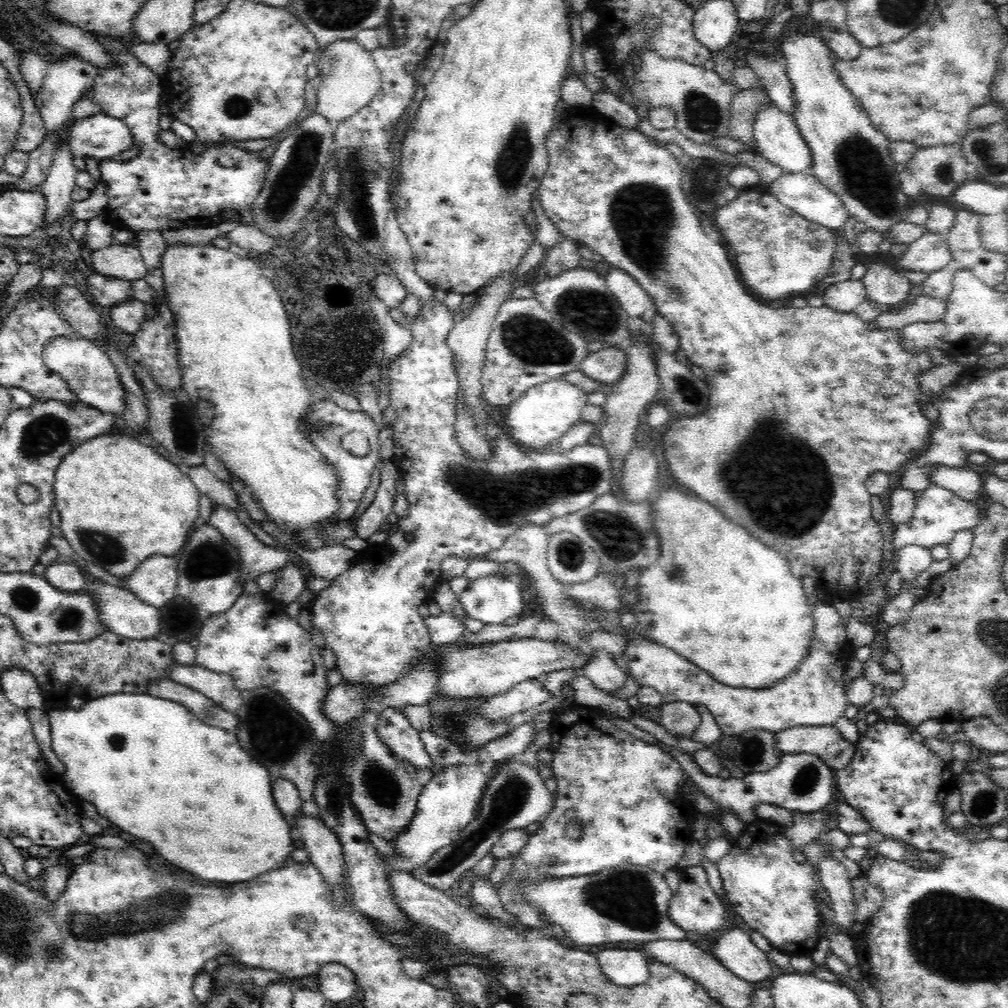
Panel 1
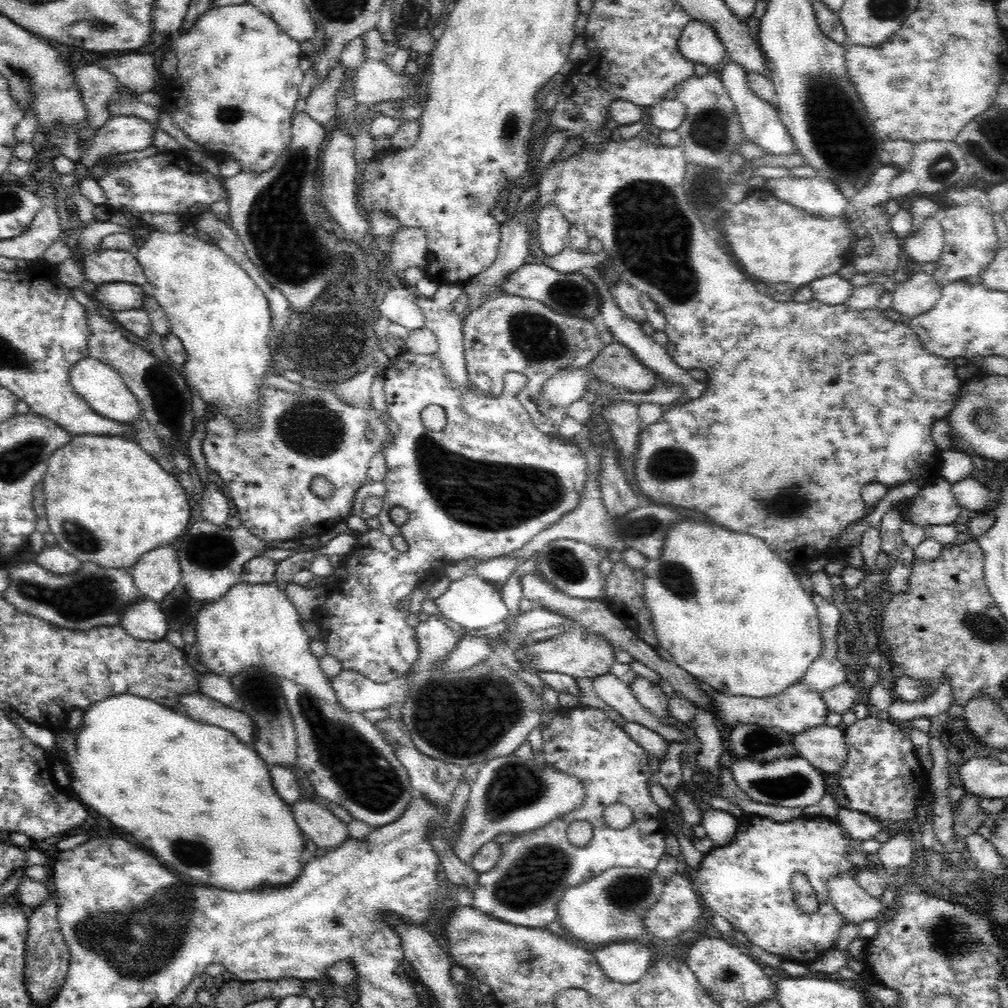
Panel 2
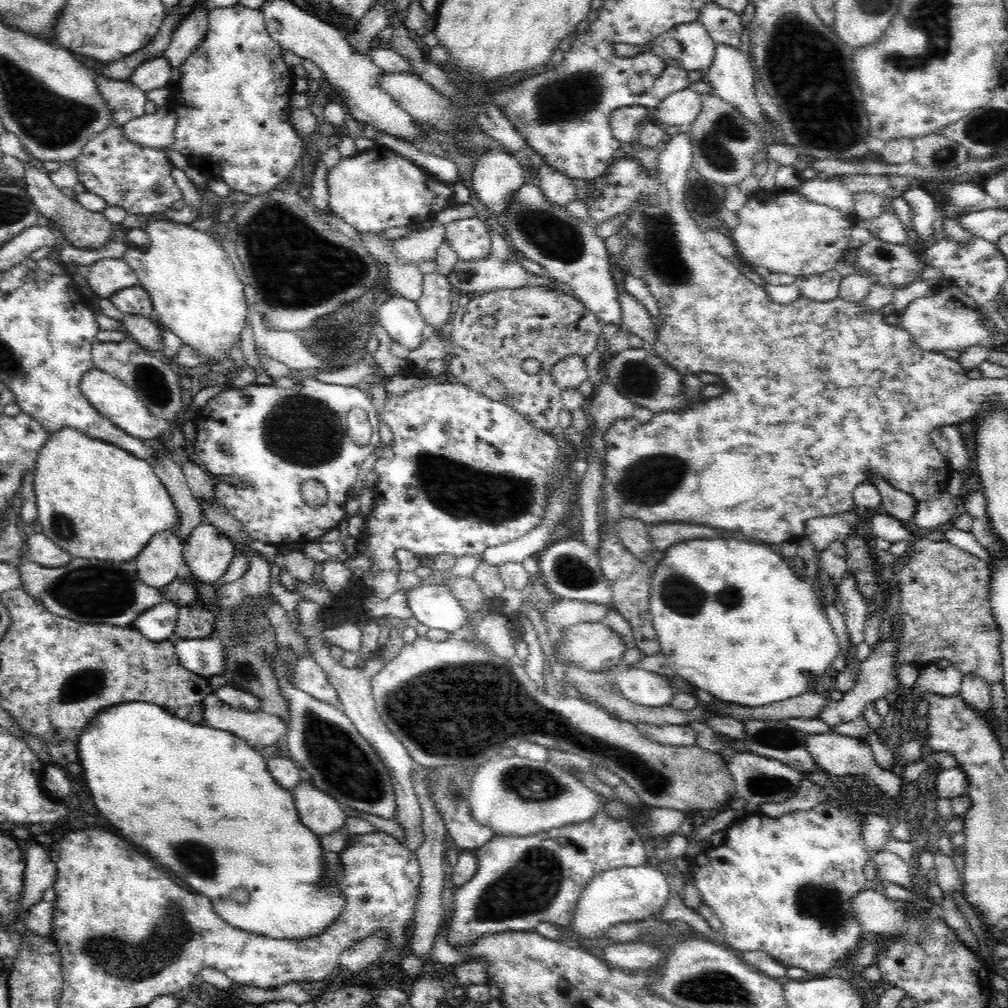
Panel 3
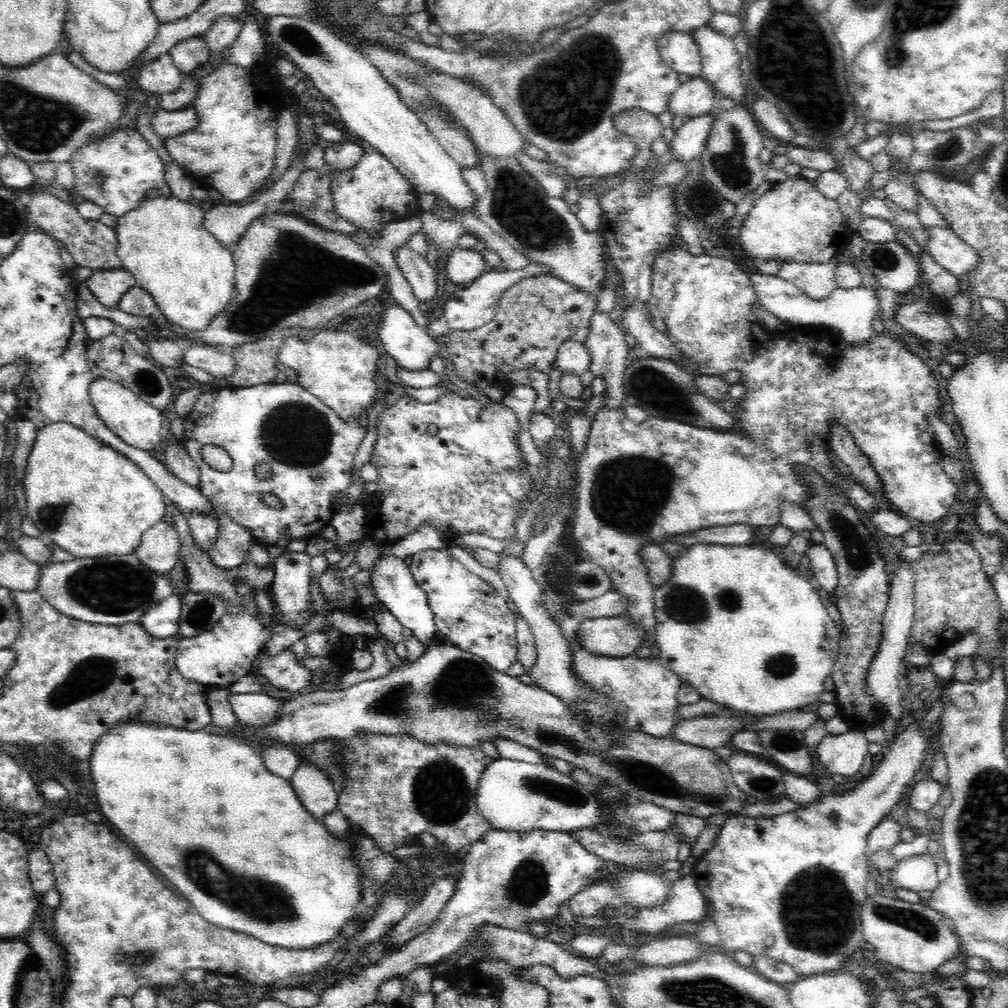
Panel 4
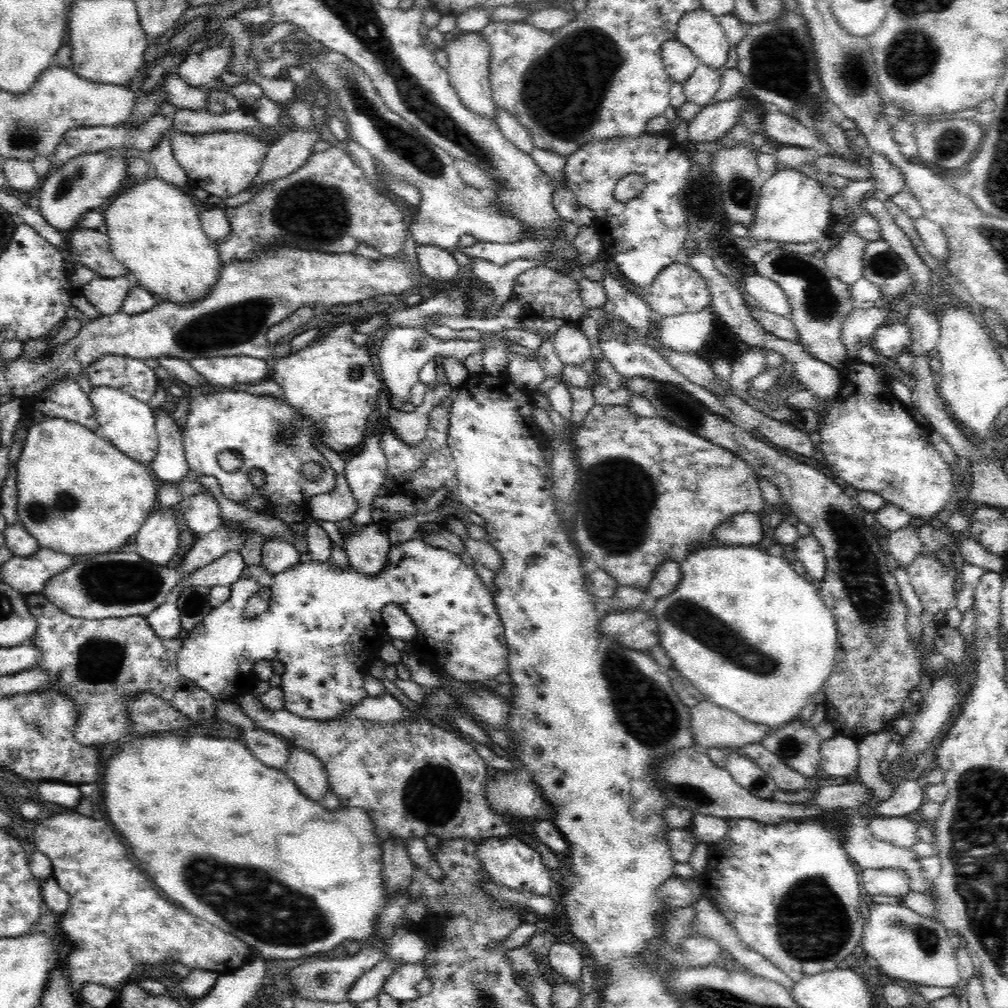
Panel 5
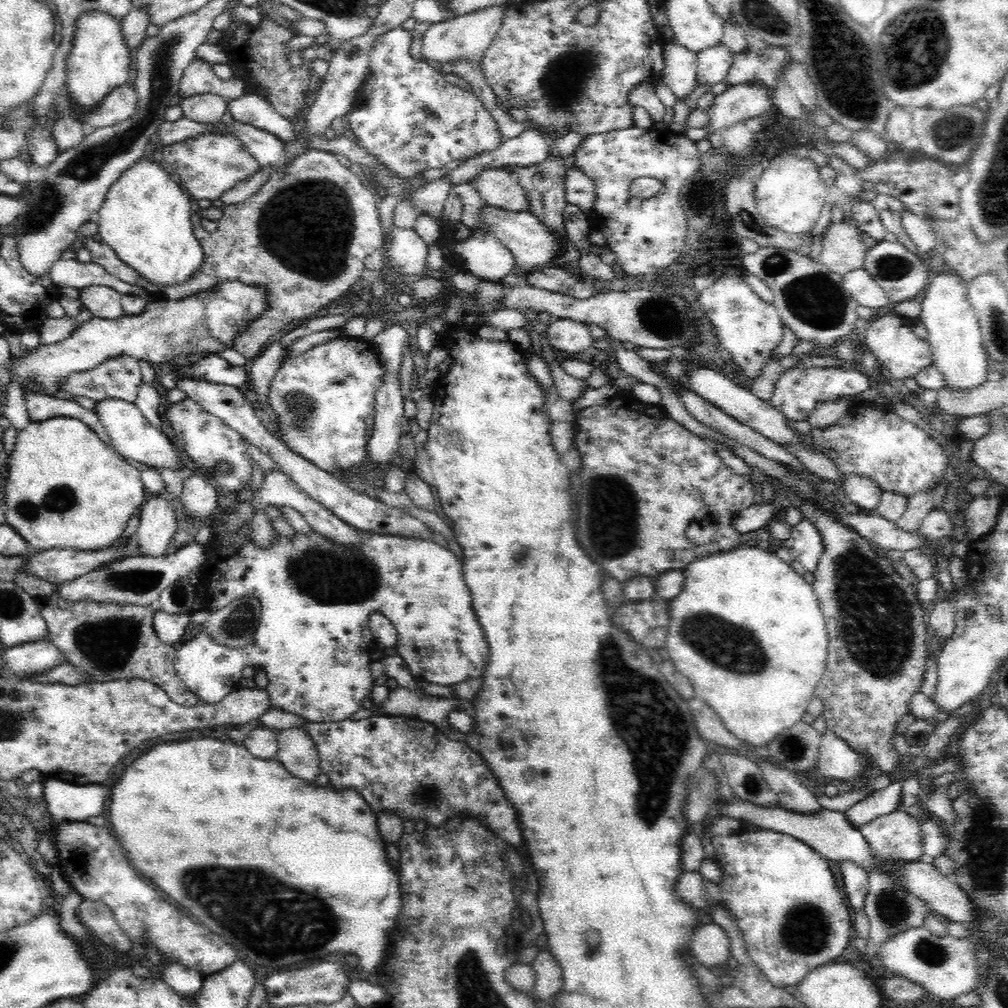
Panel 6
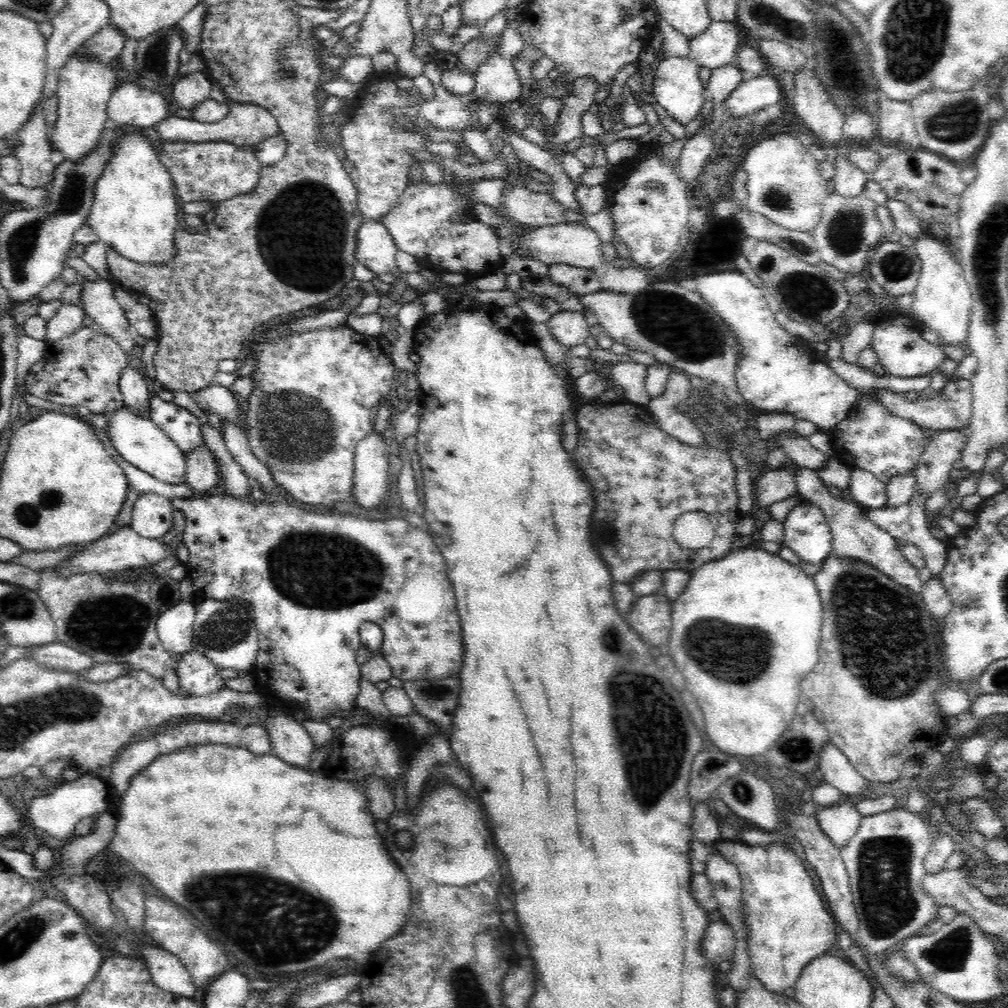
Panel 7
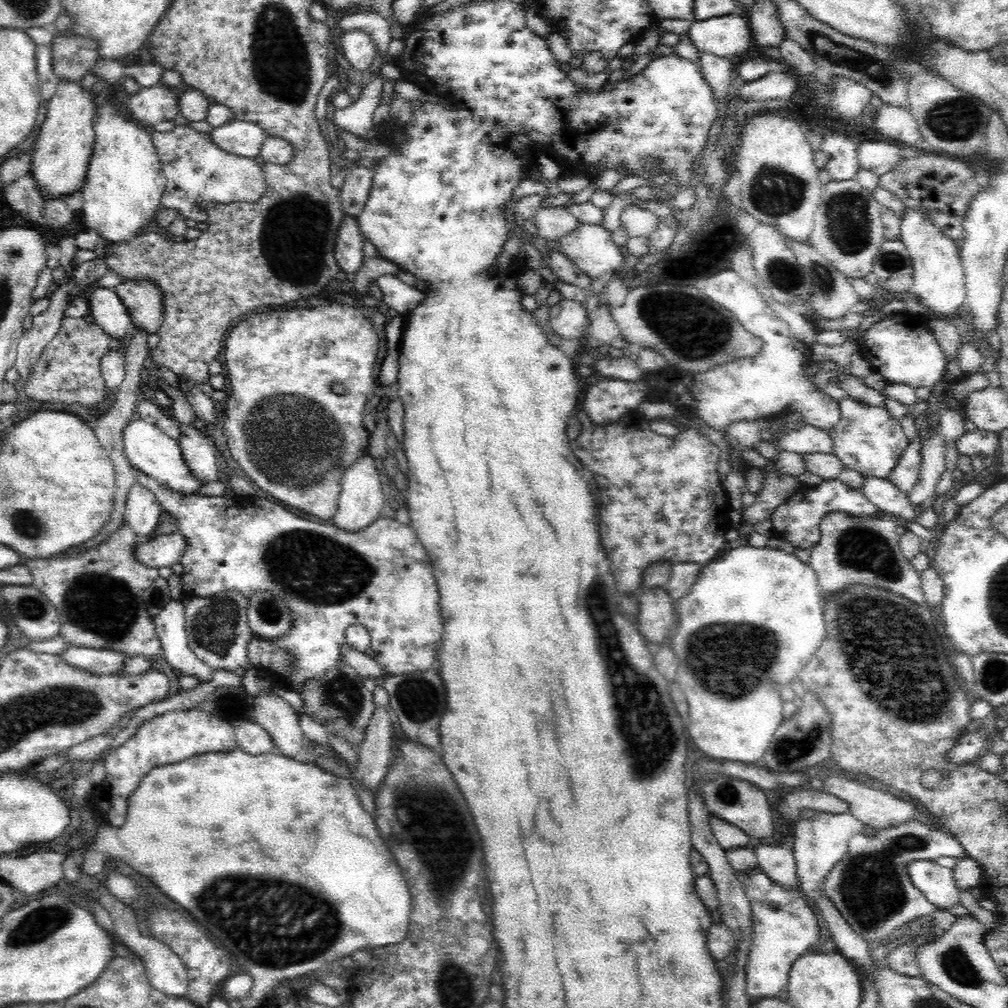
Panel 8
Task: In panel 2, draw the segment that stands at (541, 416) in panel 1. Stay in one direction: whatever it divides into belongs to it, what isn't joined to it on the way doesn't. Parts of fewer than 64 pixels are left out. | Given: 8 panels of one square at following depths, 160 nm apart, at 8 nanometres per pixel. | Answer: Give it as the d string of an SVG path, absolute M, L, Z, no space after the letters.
M564 368L558 370L544 384L544 388L541 390L541 399L548 406L555 406L558 410L566 411L572 402L583 398L590 379L584 373L584 369Z

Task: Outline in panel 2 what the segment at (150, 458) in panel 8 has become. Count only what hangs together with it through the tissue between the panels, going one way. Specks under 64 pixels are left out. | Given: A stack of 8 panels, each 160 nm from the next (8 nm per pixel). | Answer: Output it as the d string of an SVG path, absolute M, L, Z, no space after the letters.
M90 355L81 358L74 366L70 367L70 383L73 389L104 418L118 421L123 424L132 424L143 414L141 406L132 391L126 386L125 381L110 365L92 358Z

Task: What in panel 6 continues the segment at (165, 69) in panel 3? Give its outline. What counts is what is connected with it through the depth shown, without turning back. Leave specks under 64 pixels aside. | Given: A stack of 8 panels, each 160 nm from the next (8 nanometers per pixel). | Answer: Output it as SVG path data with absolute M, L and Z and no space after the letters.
M202 94L180 98L184 117L204 125L216 124L227 117L229 103L218 94Z

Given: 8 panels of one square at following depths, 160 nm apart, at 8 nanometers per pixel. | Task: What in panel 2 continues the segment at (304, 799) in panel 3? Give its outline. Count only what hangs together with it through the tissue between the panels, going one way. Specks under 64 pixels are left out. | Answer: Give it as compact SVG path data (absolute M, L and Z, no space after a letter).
M300 800L292 807L301 832L314 842L318 850L334 851L350 837L347 824L335 817L319 800Z

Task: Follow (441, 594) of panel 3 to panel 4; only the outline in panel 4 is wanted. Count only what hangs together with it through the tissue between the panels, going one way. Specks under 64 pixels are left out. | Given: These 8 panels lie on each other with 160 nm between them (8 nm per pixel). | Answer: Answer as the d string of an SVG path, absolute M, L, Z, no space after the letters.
M384 555L381 559L376 560L376 566L371 573L371 581L378 602L386 606L386 609L400 622L402 628L410 628L413 635L426 647L432 645L437 636L435 615L431 610L427 594L416 583L408 564L394 555Z

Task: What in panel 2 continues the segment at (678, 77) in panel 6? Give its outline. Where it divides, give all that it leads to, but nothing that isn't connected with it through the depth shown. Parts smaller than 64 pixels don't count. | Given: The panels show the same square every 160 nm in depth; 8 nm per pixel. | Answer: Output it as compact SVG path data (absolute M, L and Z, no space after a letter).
M692 19L680 34L678 51L694 63L714 66L725 61L726 47L712 25Z

